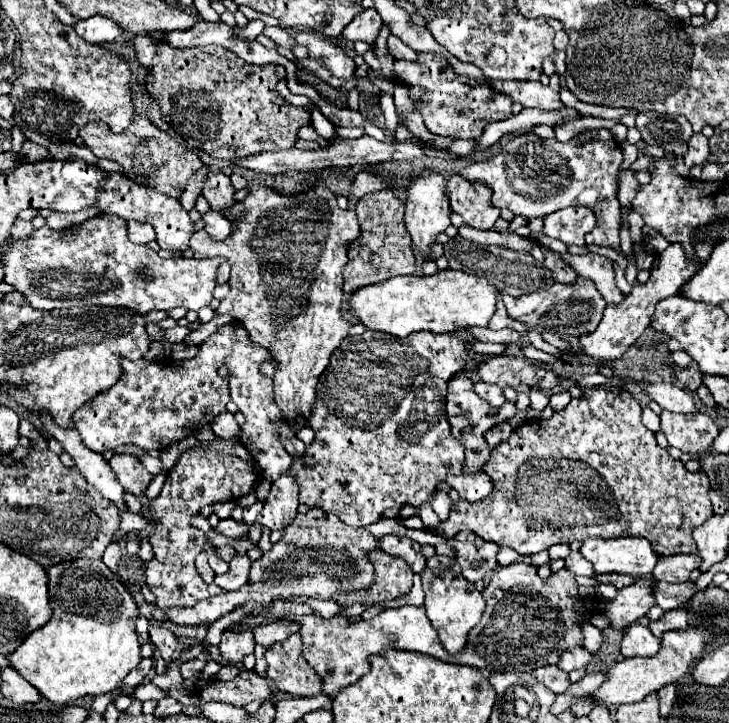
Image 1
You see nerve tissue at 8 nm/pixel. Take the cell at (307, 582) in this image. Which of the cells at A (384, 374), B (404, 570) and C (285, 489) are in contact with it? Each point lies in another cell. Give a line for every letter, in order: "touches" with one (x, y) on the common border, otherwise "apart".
A: touches (337, 516)
B: touches (373, 575)
C: touches (291, 522)

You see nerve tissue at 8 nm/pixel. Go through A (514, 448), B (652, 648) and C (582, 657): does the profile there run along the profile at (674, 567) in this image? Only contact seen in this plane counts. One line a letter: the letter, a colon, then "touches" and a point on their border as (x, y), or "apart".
A: touches (677, 553)
B: apart
C: apart

